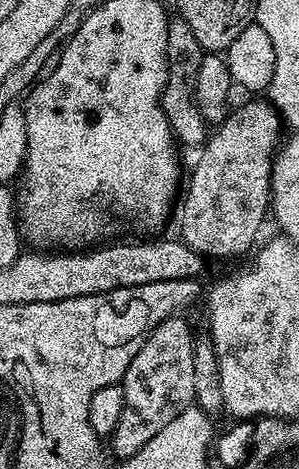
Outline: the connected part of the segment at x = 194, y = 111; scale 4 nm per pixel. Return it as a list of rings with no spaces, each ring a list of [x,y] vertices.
[[[180,17],[170,19],[168,25],[168,45],[166,46],[166,69],[168,82],[162,91],[162,112],[170,122],[170,129],[179,144],[187,143],[193,149],[201,148],[208,138],[208,124],[196,105],[196,73],[200,73],[200,61],[204,52],[200,41],[196,41],[188,21]]]

